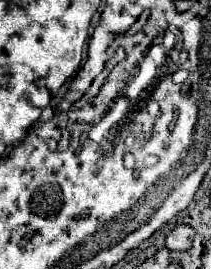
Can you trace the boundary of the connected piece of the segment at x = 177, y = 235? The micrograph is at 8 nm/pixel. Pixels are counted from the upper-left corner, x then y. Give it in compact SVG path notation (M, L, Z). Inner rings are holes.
M177 225L169 235L167 235L167 247L171 251L183 251L191 249L195 229L191 225Z

